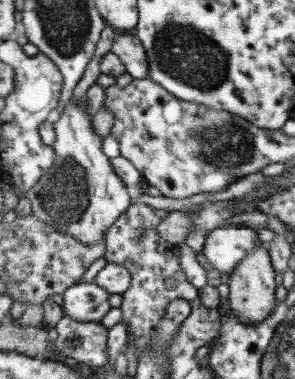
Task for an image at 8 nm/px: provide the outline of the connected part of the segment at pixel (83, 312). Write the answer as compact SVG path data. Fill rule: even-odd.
M94 280L91 283L79 282L63 293L64 312L81 322L100 320L112 309L110 292L101 288Z

